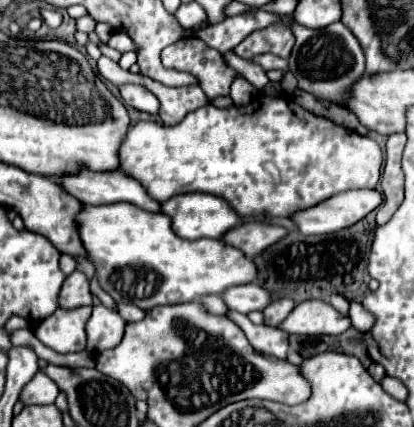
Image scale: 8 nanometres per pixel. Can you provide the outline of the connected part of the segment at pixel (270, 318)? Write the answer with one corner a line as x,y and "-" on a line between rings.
279,299
279,301
273,301
265,311
263,311
263,317
265,317
265,325
269,327
277,327
279,323
285,321
285,317
289,315
289,311
293,311
295,303
291,299

